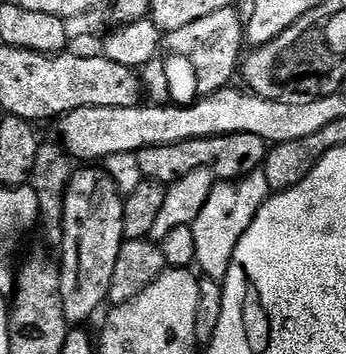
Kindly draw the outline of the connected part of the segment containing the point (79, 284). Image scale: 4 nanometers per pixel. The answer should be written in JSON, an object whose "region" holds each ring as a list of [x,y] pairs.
{"region":[[[81,168],[72,175],[65,194],[62,240],[59,245],[61,304],[66,323],[85,324],[89,317],[108,303],[115,260],[119,257],[123,232],[125,199],[104,169]]]}

